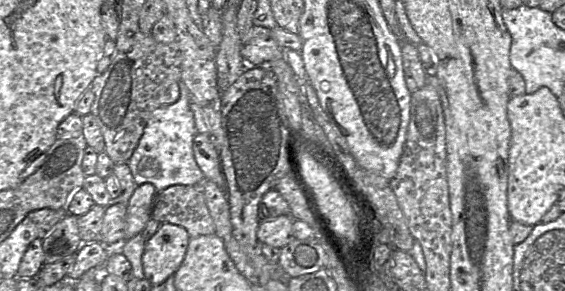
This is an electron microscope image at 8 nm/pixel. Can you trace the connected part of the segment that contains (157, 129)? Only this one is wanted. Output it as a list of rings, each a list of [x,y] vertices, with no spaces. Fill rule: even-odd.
[[[180,81],[178,100],[151,113],[139,143],[127,162],[135,184],[139,186],[149,183],[157,192],[161,192],[173,185],[194,186],[204,179],[193,154],[193,140],[196,134],[198,133],[190,109],[190,93]]]

